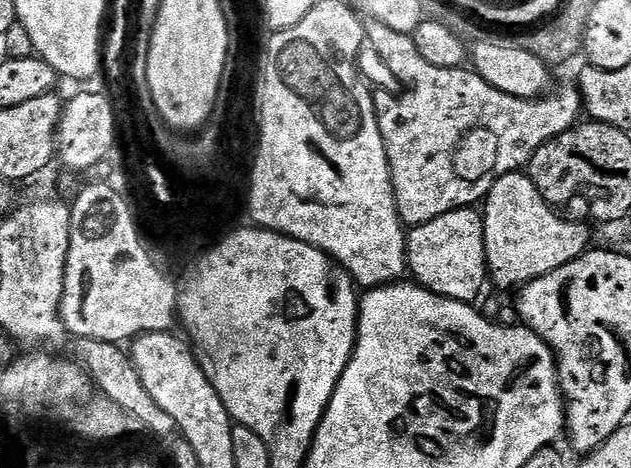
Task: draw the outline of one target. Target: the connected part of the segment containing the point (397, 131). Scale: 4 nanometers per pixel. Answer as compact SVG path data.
M377 21L369 24L368 43L378 50L387 69L406 86L406 92L399 99L394 95L387 99L379 98L374 108L388 153L398 212L403 224L410 229L428 221L436 221L436 217L444 217L444 213L452 213L461 207L481 204L497 179L514 171L522 171L536 149L570 130L579 122L578 114L582 115L584 111L582 95L577 86L562 87L558 92L555 90L537 99L512 97L488 85L488 81L484 81L484 77L480 77L473 69L441 67L432 65L432 61L424 61L420 49L416 49L413 35L396 33L396 29Z

